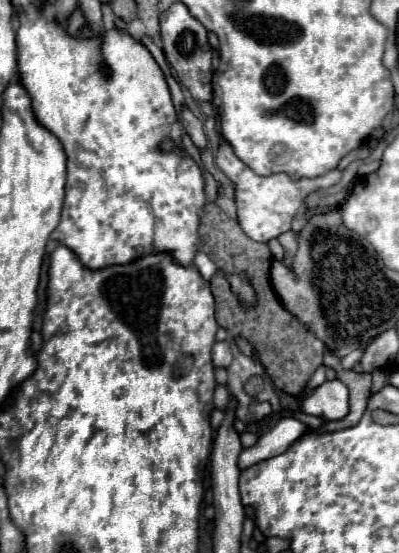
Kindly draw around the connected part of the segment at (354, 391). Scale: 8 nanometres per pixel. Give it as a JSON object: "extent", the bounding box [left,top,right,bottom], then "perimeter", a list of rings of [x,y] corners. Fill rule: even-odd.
{"extent":[309,351,371,433],"perimeter":[[[326,351],[323,363],[325,366],[335,370],[337,378],[341,379],[347,389],[349,389],[349,413],[347,417],[339,419],[339,421],[325,421],[319,429],[309,429],[311,433],[325,433],[325,431],[339,431],[339,429],[347,429],[359,423],[371,393],[371,375],[369,373],[355,373],[355,371],[345,371],[341,366],[341,359],[334,356],[330,351]],[[337,363],[337,365],[331,365]]]}

